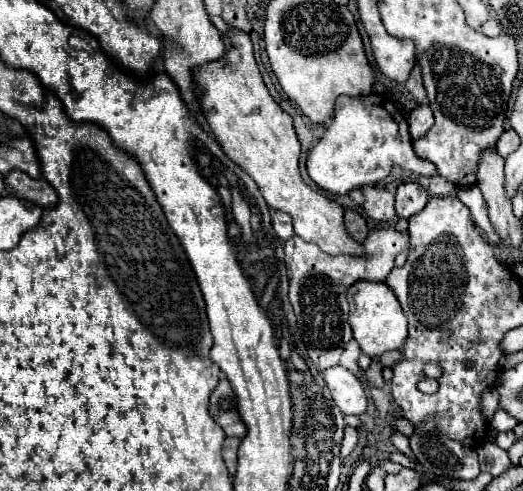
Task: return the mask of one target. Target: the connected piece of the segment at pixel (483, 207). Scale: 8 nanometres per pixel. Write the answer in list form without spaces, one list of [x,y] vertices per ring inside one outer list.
[[[477,185],[459,187],[457,197],[469,207],[475,225],[479,225],[479,227],[485,231],[487,239],[489,239],[491,243],[495,243],[495,245],[501,245],[501,237],[499,237],[499,235],[495,233],[495,229],[491,227],[491,221],[489,221],[489,215],[487,215],[487,203],[485,203],[479,187],[477,187]]]

